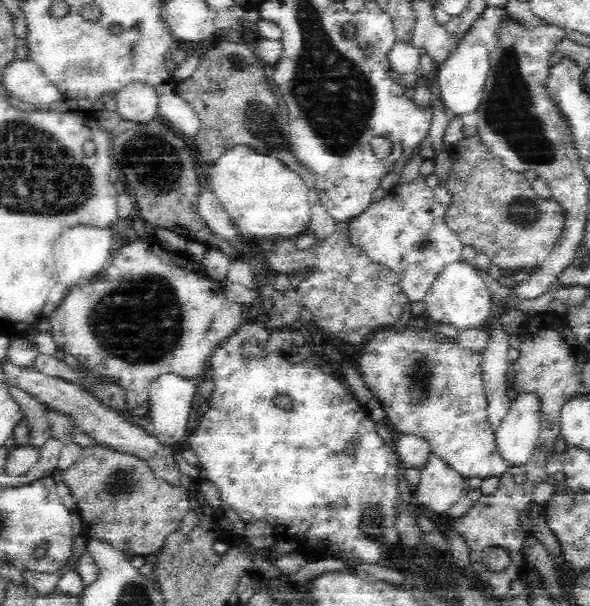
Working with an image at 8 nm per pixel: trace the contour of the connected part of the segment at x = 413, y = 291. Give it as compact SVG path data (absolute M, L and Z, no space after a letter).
M426 177L408 185L398 185L390 195L372 203L362 215L358 215L350 223L350 243L364 247L370 261L392 269L400 277L400 287L408 301L404 317L412 315L412 303L424 301L436 275L448 265L462 261L464 251L464 241L452 233L448 211L434 201L434 191L426 187Z

